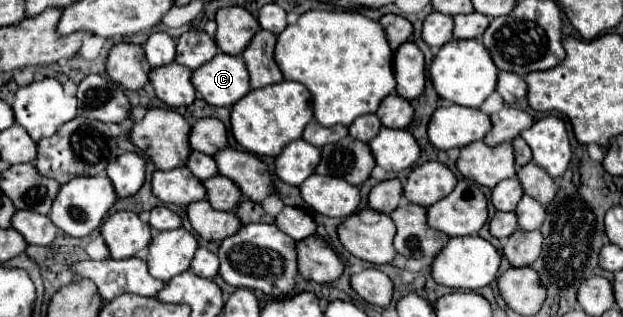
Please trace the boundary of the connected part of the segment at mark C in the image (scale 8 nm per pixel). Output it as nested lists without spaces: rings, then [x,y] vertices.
[[[217,53],[211,61],[195,69],[191,83],[197,93],[215,107],[231,107],[251,91],[243,59],[227,53]]]

